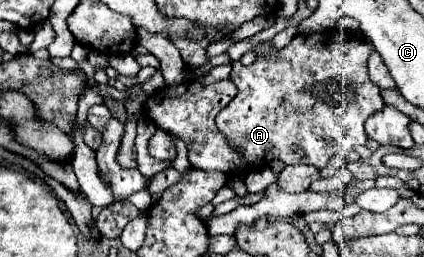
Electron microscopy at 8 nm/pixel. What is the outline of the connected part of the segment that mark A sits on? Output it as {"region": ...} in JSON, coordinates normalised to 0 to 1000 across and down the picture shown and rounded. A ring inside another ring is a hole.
{"region":[[[769,121],[741,136],[698,136],[660,195],[658,237],[604,230],[585,261],[575,261],[566,237],[552,237],[542,315],[561,339],[561,370],[509,447],[514,510],[590,642],[665,626],[670,642],[717,634],[759,658],[792,595],[816,595],[844,564],[858,564],[868,541],[858,471],[906,416],[906,401],[896,401],[896,346],[868,307],[863,230],[873,206],[873,175],[863,175],[844,128]],[[684,564],[712,564],[722,588],[717,611],[689,595]]]}

